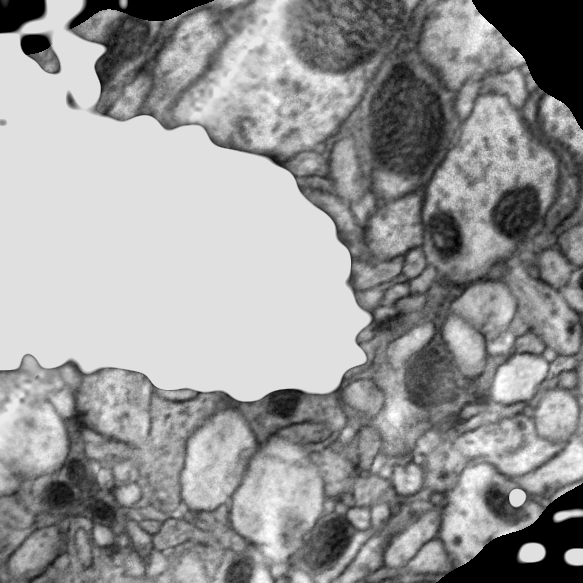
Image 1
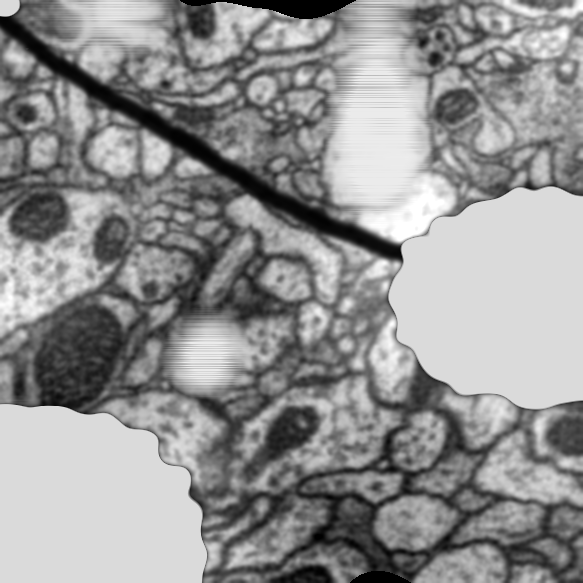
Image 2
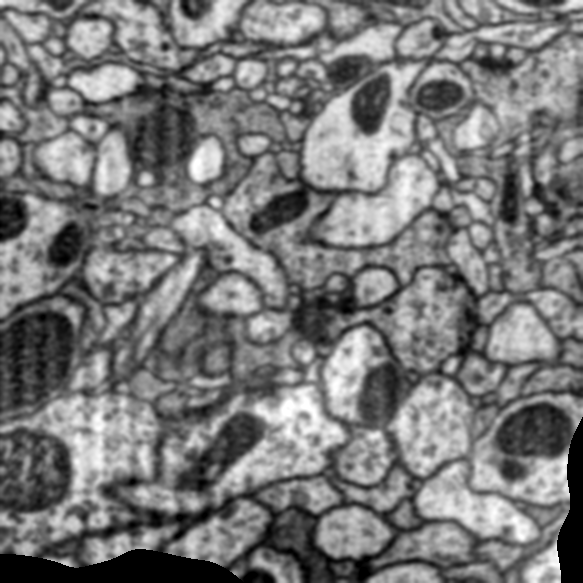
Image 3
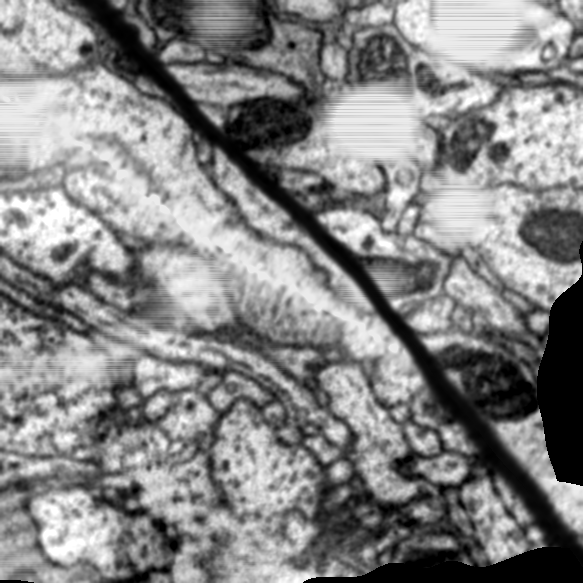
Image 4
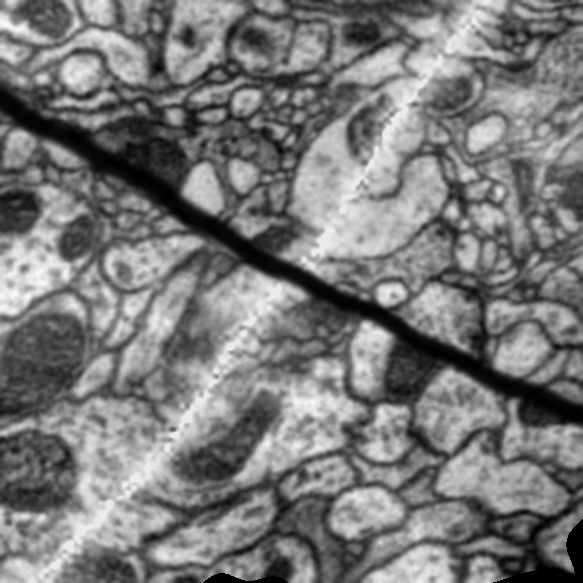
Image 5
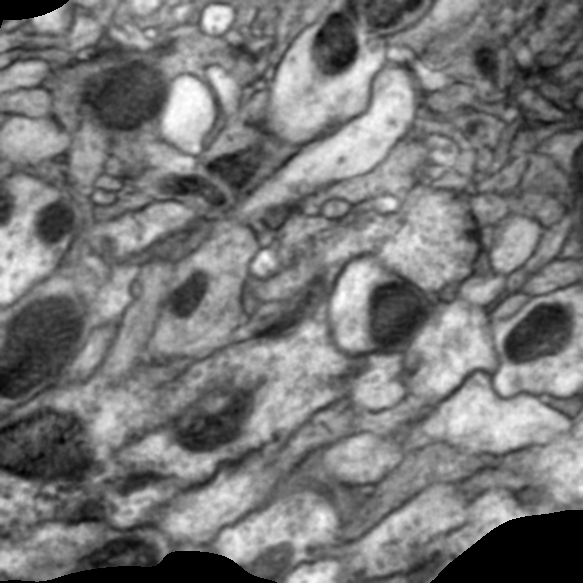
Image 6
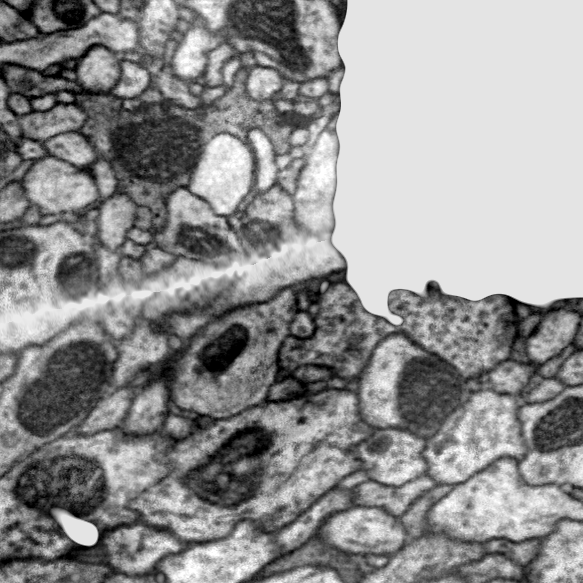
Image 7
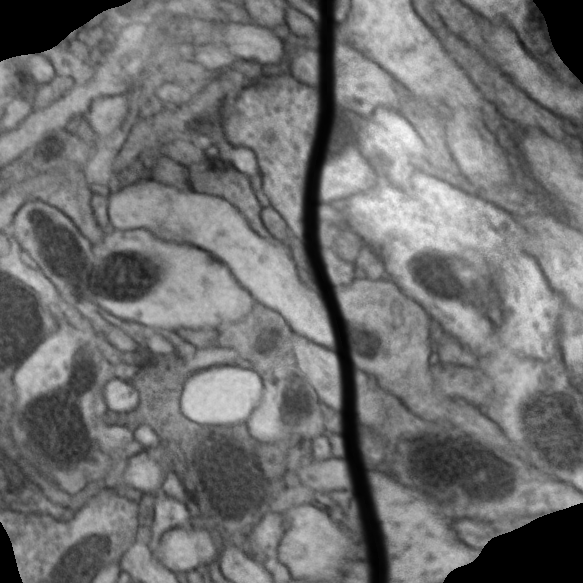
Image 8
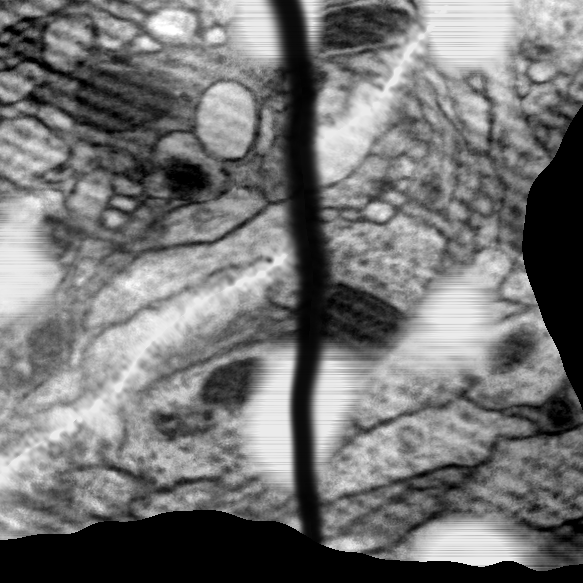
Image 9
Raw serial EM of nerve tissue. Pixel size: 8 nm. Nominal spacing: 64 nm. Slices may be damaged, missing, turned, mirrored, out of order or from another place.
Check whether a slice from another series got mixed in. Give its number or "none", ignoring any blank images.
4

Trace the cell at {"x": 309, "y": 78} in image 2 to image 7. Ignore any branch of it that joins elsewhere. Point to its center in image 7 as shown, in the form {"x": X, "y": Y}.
{"x": 290, "y": 91}

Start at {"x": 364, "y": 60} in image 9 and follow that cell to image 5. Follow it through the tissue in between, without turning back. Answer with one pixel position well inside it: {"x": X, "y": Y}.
{"x": 569, "y": 70}

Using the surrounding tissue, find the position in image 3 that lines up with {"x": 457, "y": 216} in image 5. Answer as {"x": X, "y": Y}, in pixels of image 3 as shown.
{"x": 445, "y": 210}

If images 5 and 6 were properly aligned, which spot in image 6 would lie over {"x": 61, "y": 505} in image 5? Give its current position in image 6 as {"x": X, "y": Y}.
{"x": 86, "y": 471}

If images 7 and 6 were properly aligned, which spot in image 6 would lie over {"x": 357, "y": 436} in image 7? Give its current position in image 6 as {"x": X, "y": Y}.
{"x": 329, "y": 367}

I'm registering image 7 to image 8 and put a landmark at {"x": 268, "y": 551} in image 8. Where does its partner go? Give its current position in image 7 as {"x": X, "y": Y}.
{"x": 63, "y": 151}

